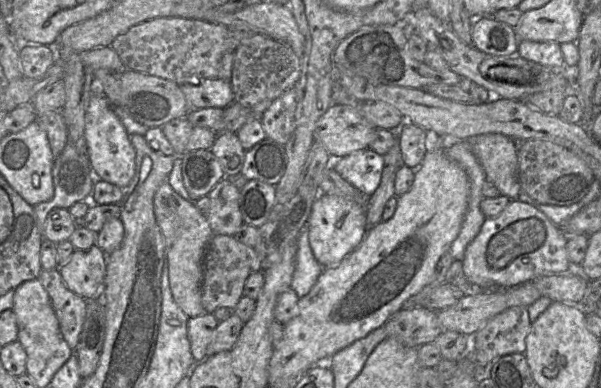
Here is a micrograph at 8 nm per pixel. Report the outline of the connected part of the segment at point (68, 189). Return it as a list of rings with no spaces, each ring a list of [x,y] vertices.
[[[68,140],[62,153],[53,161],[52,177],[53,197],[33,206],[42,235],[45,220],[52,209],[69,209],[76,202],[90,200],[97,178],[87,156],[87,147],[86,153],[80,153]]]

